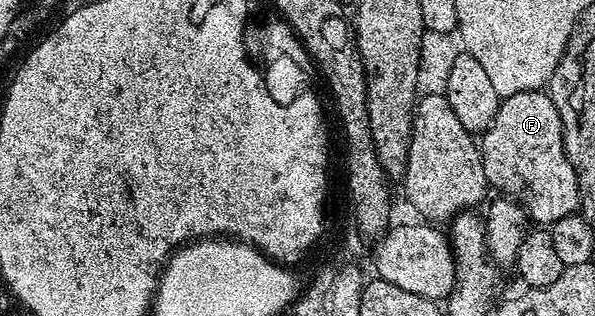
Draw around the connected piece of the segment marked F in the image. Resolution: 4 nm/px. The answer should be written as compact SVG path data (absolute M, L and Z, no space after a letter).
M536 90L502 97L495 120L481 136L483 169L488 185L507 184L511 168L527 183L531 193L525 199L529 216L536 225L549 226L555 220L574 216L579 212L577 174L569 166L563 145L563 127L546 91Z

